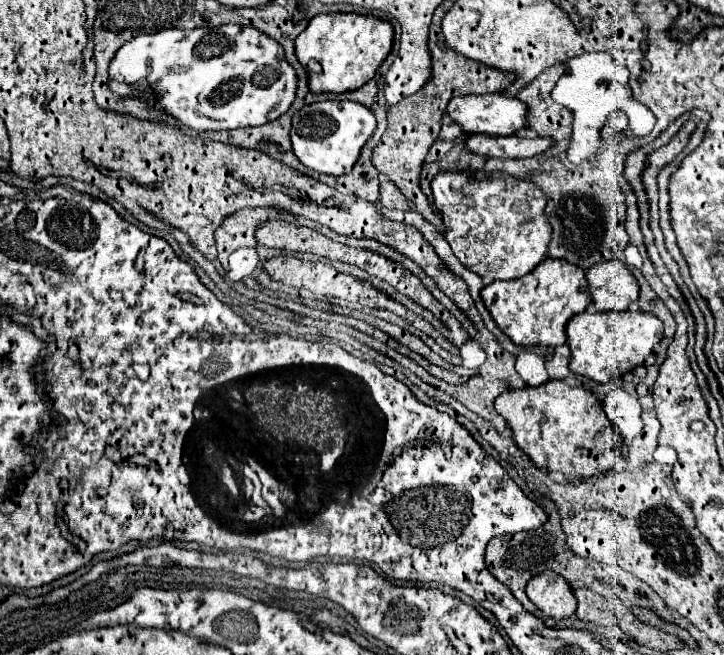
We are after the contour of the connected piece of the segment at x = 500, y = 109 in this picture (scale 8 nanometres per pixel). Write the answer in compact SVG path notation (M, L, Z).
M482 94L482 96L458 96L448 104L448 116L464 128L466 134L492 134L492 136L510 136L526 126L528 106L518 98L506 94Z

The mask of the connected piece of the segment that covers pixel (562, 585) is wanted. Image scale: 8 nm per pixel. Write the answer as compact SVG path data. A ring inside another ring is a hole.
M542 572L526 586L528 598L550 618L560 620L576 612L576 598L564 576L556 572Z

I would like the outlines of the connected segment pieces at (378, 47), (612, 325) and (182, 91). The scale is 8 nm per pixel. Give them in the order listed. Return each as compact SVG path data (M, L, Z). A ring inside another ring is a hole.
M336 12L336 14L318 14L310 20L308 28L296 38L296 56L306 66L310 60L322 64L320 74L310 76L312 92L348 92L356 90L376 74L378 66L386 60L392 50L394 28L390 22L380 20L370 14L356 12Z
M592 312L572 316L566 326L570 346L570 370L574 374L592 378L600 384L610 382L614 376L632 372L638 364L654 352L654 346L662 340L662 322L650 312Z
M222 24L218 30L202 26L194 30L168 28L156 34L142 34L124 44L110 64L110 90L114 94L144 98L148 104L158 102L162 110L170 112L194 132L268 124L292 106L296 84L298 74L284 58L284 48L268 34L238 24Z

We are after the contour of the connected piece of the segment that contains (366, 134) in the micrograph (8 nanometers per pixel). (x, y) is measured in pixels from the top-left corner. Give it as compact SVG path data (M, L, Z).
M324 100L300 108L292 116L292 148L304 166L320 174L342 176L356 164L362 146L372 136L376 118L370 108L352 100Z

